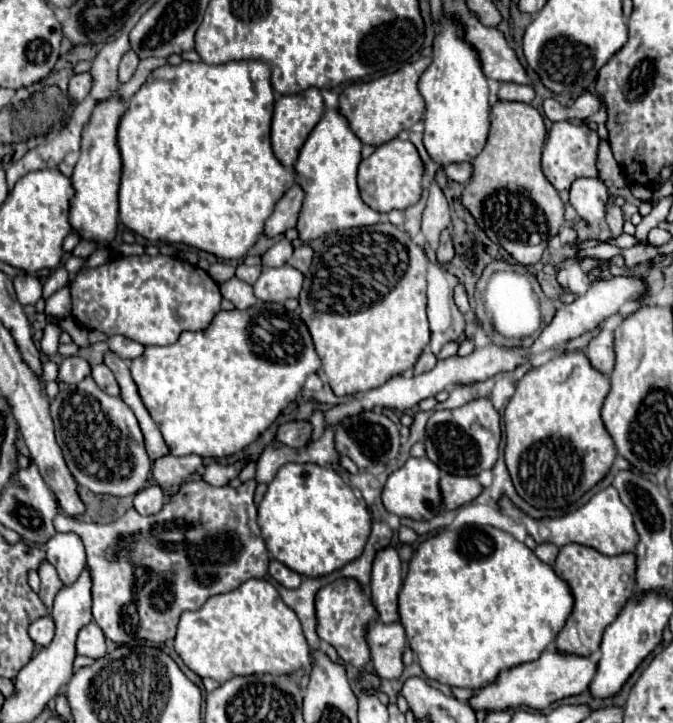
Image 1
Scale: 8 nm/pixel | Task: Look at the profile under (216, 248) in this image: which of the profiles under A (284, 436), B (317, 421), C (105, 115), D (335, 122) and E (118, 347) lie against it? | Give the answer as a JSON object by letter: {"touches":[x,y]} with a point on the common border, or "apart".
{"A":"apart","B":"apart","C":{"touches":[121,164]},"D":{"touches":[296,173]},"E":"apart"}

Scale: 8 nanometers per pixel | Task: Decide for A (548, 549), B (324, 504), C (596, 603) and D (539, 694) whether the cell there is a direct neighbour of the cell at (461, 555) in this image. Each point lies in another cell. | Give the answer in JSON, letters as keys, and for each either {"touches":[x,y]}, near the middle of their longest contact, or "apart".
{"A":{"touches":[541,559]},"B":"apart","C":{"touches":[571,594]},"D":{"touches":[513,667]}}

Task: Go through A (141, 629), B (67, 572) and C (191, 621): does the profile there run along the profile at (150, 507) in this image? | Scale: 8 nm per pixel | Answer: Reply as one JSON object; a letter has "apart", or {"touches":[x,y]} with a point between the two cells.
{"A":{"touches":[150,514]},"B":"apart","C":"apart"}

